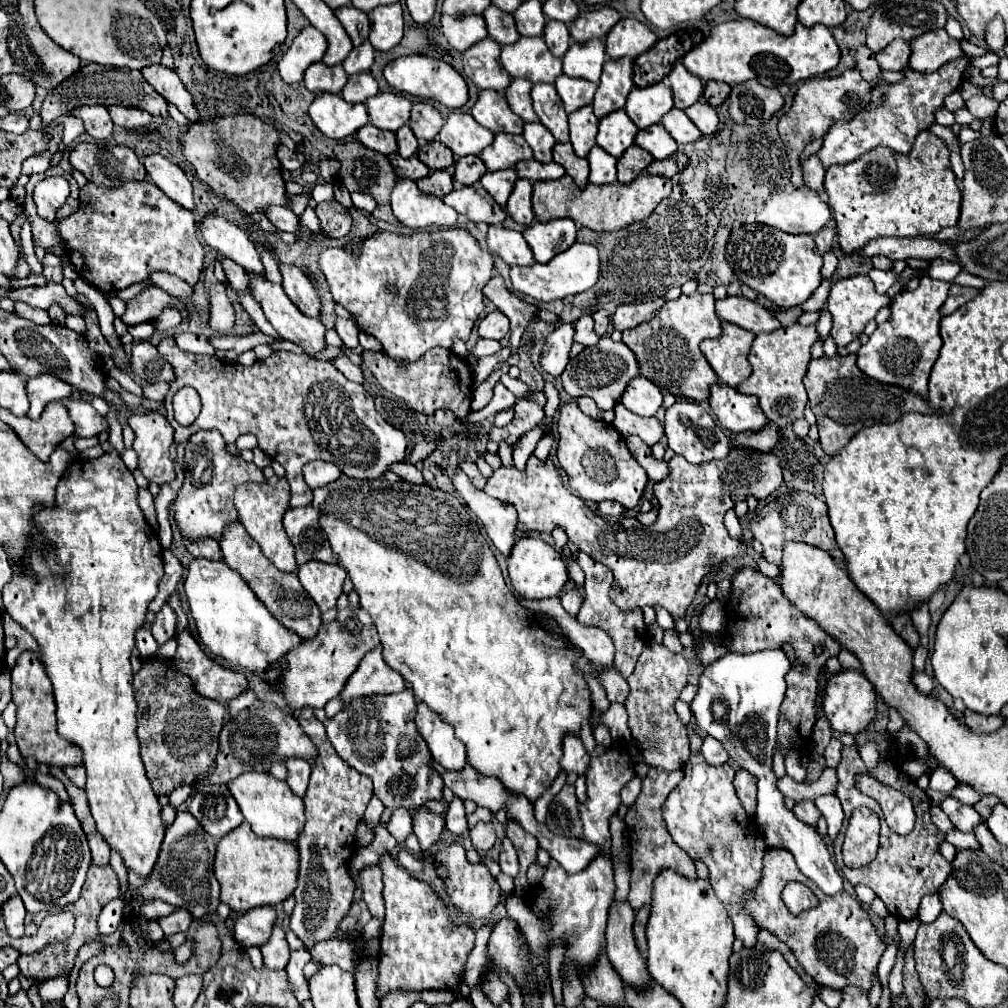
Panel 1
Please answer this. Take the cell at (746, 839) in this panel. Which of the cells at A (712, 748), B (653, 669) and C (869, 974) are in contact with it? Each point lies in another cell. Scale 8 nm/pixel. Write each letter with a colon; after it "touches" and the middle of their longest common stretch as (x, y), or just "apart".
A: touches (705, 758)
B: touches (689, 746)
C: touches (754, 891)

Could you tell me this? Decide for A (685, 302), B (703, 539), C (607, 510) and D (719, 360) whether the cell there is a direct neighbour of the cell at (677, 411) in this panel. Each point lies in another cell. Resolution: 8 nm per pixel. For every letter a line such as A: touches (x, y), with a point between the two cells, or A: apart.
A: touches (689, 400)
B: touches (703, 462)
C: apart
D: apart

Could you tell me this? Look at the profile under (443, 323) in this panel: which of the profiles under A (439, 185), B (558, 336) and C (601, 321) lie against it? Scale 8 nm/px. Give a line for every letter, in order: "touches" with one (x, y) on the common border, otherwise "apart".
A: apart
B: apart
C: apart

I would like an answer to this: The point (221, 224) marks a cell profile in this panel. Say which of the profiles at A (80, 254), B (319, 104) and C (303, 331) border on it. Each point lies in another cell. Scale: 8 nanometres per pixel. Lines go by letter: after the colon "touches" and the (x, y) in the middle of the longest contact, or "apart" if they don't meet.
A: touches (198, 231)
B: apart
C: touches (255, 272)

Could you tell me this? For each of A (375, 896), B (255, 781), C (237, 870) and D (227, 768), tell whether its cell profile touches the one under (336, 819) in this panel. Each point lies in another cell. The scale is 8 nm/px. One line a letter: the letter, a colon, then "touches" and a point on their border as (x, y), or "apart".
A: touches (352, 877)
B: touches (305, 819)
C: touches (299, 868)
D: touches (309, 739)

